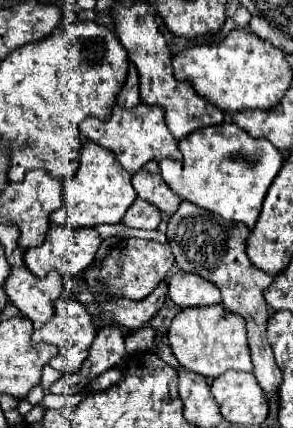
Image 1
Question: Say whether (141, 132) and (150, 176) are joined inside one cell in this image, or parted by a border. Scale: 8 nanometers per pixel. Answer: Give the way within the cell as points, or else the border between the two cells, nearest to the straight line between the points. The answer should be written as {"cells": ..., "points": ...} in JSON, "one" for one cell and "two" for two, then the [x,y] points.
{"cells":"two","points":[[132,176],[136,175],[149,161],[155,160],[159,162]]}

